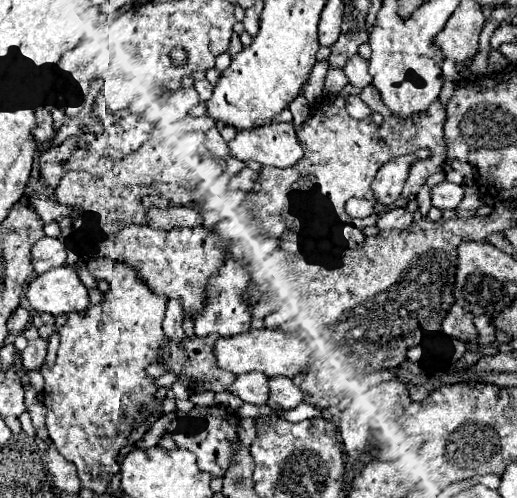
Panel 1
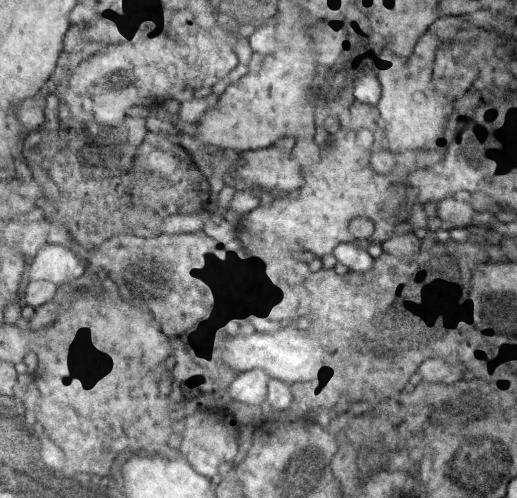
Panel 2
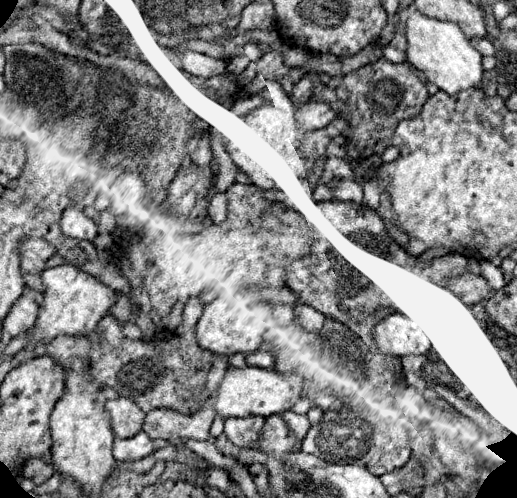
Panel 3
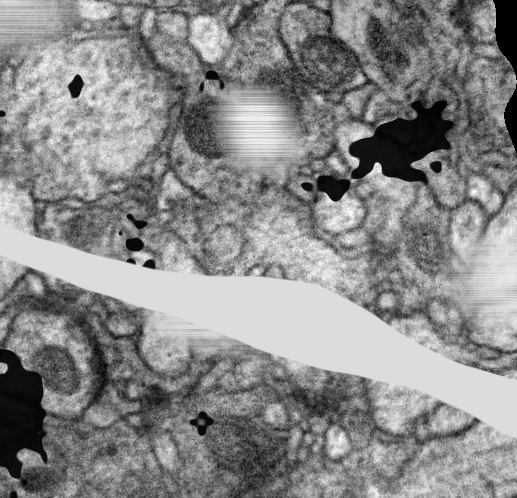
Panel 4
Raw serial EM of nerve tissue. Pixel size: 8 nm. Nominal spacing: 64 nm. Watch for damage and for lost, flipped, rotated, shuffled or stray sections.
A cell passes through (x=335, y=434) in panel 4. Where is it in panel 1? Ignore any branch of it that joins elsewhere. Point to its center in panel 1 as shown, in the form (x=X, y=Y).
(x=446, y=195)

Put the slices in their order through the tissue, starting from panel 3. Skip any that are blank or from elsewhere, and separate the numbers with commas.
3, 4, 2, 1

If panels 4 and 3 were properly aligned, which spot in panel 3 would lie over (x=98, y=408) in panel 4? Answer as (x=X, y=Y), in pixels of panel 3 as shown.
(x=264, y=16)

